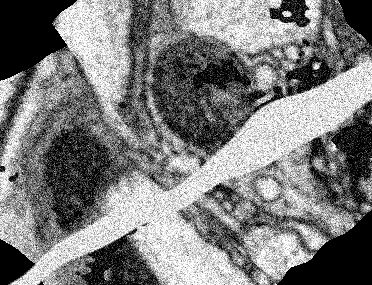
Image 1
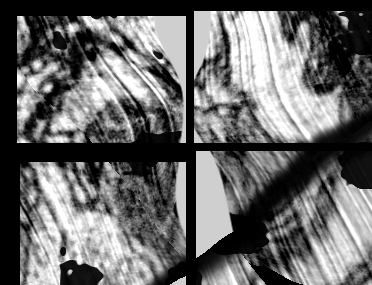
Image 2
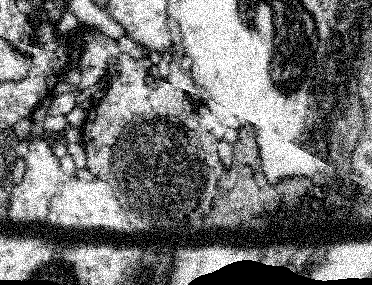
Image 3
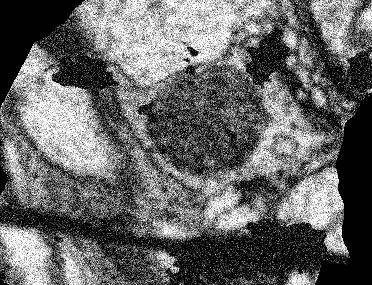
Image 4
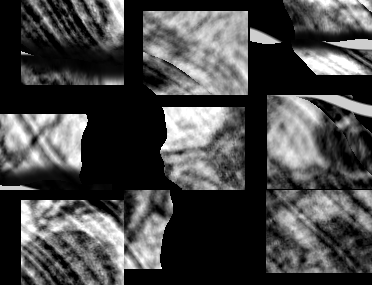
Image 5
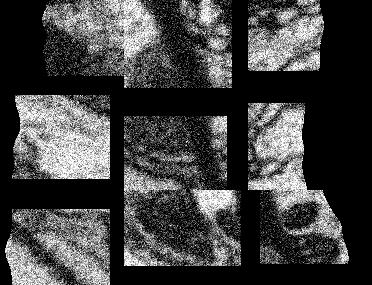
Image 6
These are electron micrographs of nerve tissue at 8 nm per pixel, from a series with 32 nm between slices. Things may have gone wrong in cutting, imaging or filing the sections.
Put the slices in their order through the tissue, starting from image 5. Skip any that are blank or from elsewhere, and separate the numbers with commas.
5, 2, 3, 4, 1, 6

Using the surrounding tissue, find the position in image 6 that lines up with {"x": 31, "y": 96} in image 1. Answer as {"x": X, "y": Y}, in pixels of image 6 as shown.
{"x": 79, "y": 267}

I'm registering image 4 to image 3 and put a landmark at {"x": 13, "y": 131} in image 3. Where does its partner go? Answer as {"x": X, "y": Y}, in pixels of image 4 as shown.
{"x": 303, "y": 0}

